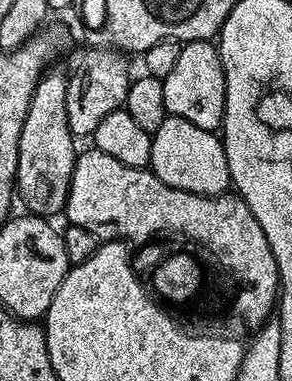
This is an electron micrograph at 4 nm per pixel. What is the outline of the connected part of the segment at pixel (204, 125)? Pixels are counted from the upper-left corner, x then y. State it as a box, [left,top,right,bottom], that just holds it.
[162,39,226,132]

